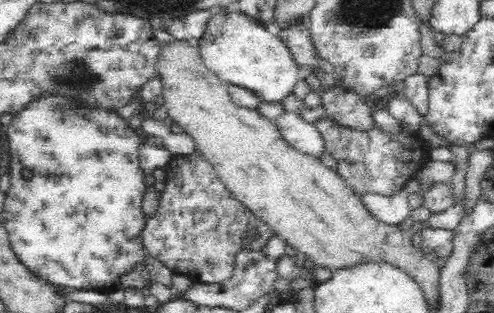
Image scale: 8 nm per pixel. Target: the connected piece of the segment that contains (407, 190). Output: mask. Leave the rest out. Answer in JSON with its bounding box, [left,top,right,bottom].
[358,178,417,225]

